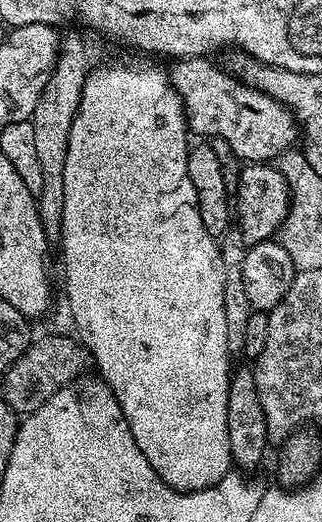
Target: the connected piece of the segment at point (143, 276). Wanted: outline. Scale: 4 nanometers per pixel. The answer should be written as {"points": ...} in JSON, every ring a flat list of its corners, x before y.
{"points":[[100,66,91,71,88,77,84,79,82,96,80,97,80,111,76,114,74,124,70,128,70,140,68,141,68,151,66,152,66,168,64,169,64,212,62,214,62,224,60,235,62,243,64,242,64,290,68,293,68,310,72,313,72,318,76,321,75,333,79,341,84,343,89,354,92,355,92,361,95,369,100,369,99,377,105,386,111,390,112,394,118,400,122,408,122,416,126,416,126,424,134,436,134,444,142,448,142,456,150,460,150,468,158,472,158,476,172,490,181,492,191,492,193,490,205,490,211,486,218,485,221,480,233,469,234,463,230,456,230,432,226,428,226,404,228,403,228,380,230,377,230,355,227,350,226,340,226,315,223,307,223,264,220,255,220,247,217,239,210,232,206,232,206,224,202,224,202,216,198,208,198,196,194,192,194,184,190,184,188,175,188,152,190,149,190,131,188,121,184,118,184,105,178,96,178,92,172,87,168,80,168,75,162,69,155,70,152,66]]}

